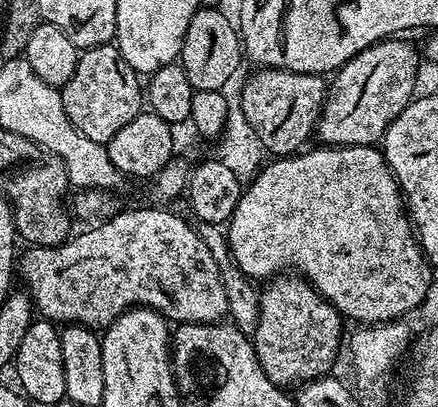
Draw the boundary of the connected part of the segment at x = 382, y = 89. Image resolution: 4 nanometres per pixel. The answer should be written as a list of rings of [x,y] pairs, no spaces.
[[[386,39],[384,41],[378,41],[376,45],[367,47],[359,55],[355,55],[344,67],[338,69],[336,73],[332,74],[331,80],[327,85],[327,100],[323,111],[321,112],[321,118],[317,120],[317,128],[315,130],[315,137],[322,146],[336,147],[338,145],[372,145],[376,146],[378,142],[382,140],[387,131],[387,127],[391,127],[391,123],[397,118],[406,107],[408,107],[410,101],[414,100],[415,92],[413,88],[417,85],[417,57],[419,61],[419,49],[413,45],[408,45],[407,42],[401,41],[405,39]]]

